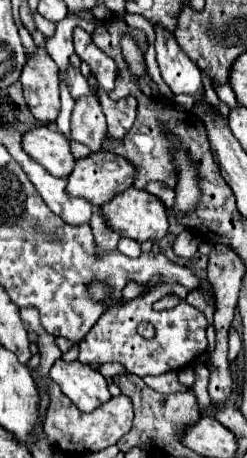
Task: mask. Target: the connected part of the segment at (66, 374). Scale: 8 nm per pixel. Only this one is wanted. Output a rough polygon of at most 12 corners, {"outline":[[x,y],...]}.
{"outline":[[58,359],[50,377],[80,411],[110,399],[106,379]]}

